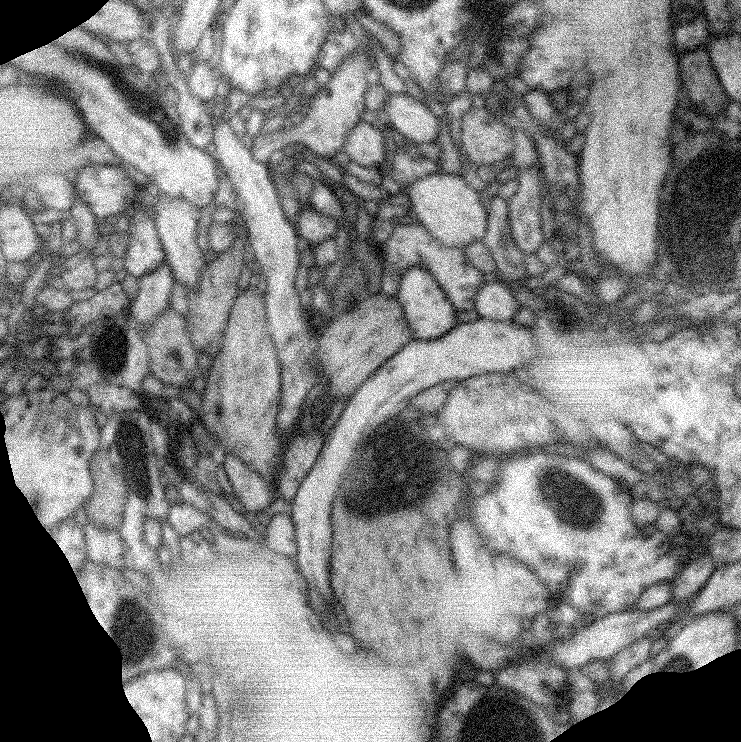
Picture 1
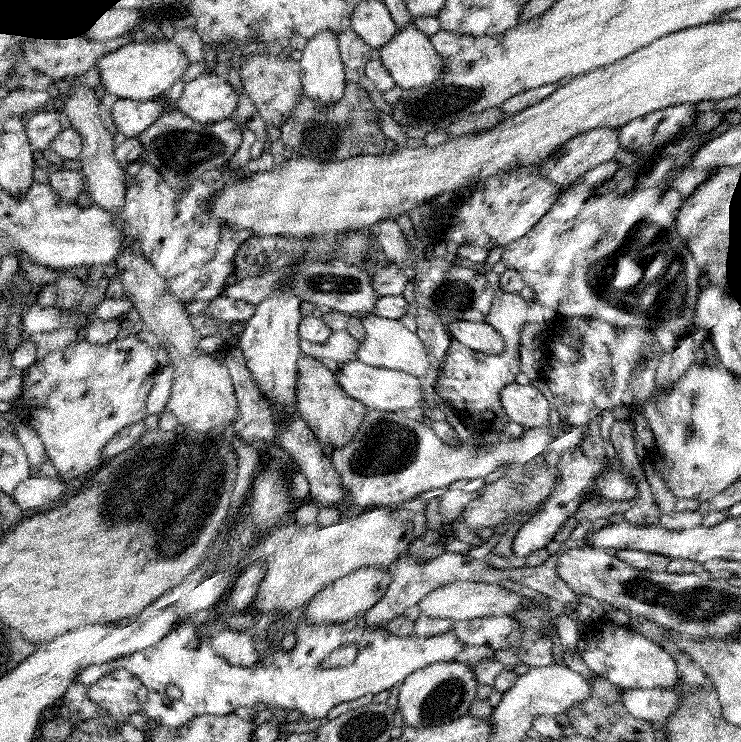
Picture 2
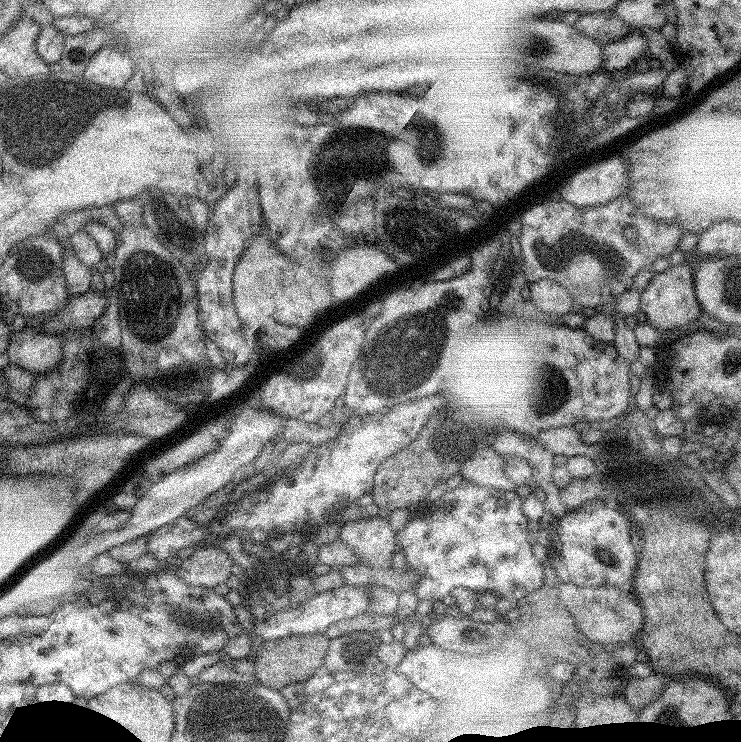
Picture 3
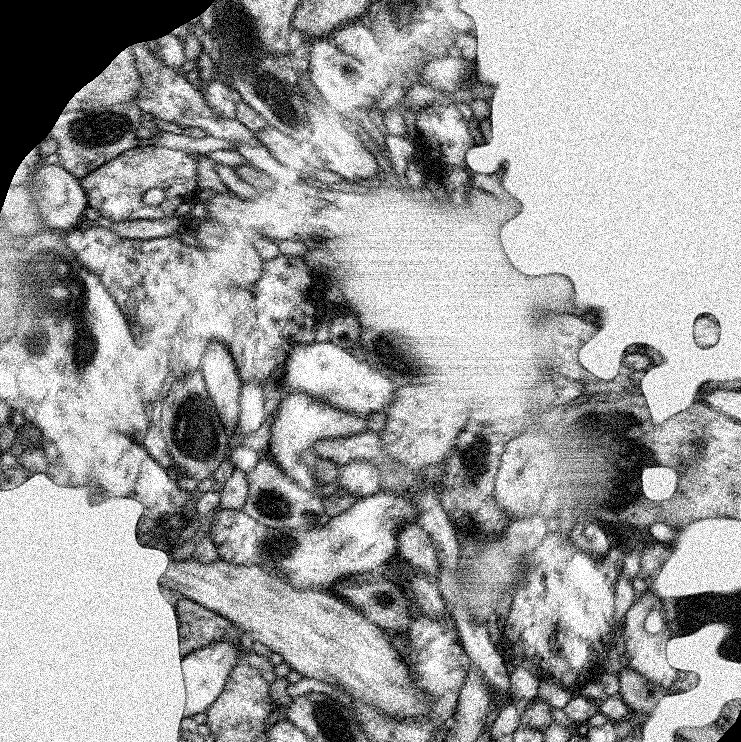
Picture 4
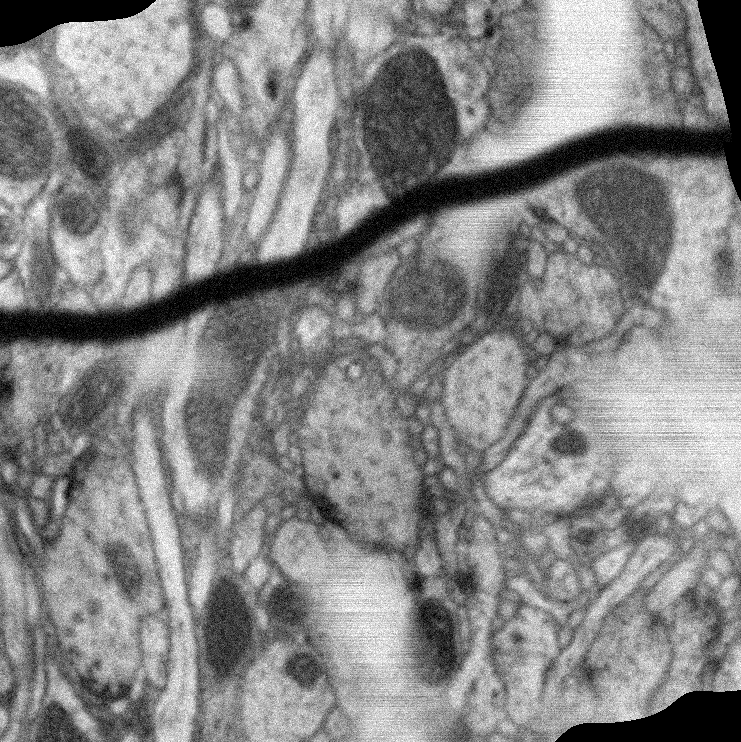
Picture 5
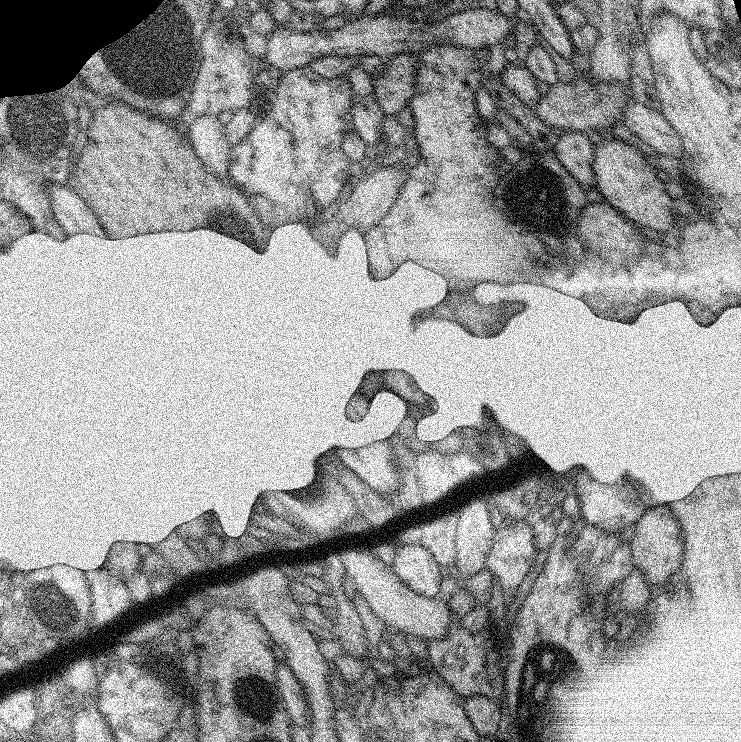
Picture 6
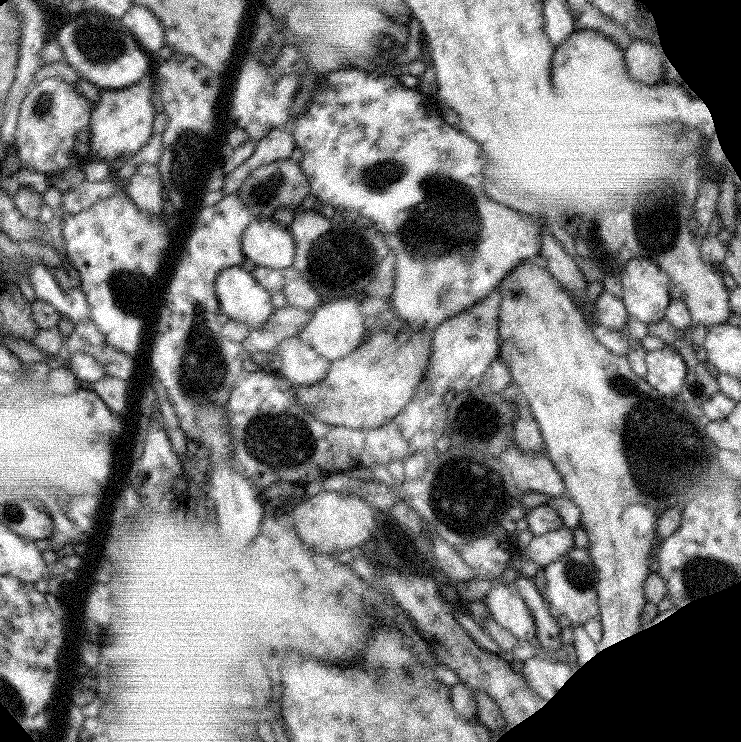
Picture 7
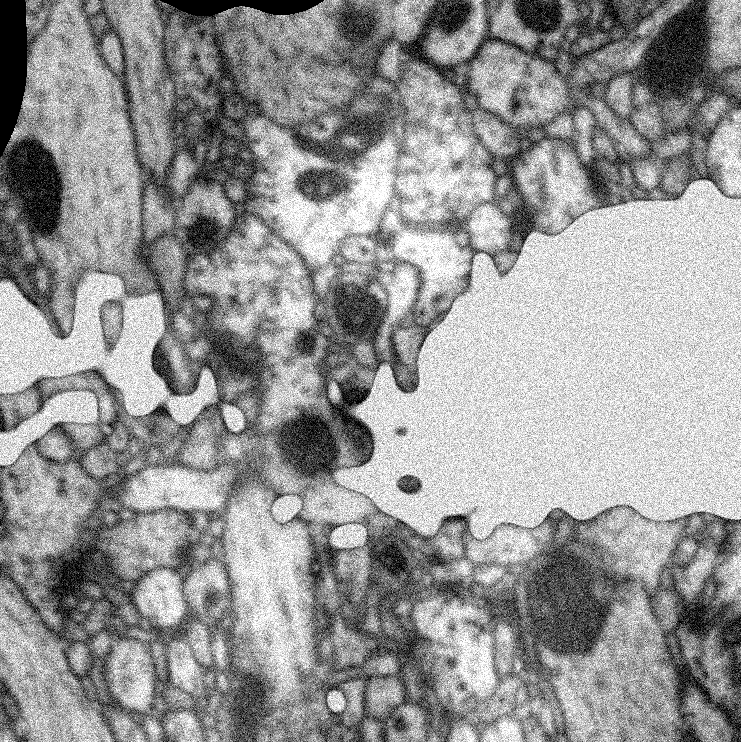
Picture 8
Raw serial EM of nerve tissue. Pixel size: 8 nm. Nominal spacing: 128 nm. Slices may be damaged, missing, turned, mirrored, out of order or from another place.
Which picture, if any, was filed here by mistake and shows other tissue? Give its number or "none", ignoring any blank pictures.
5

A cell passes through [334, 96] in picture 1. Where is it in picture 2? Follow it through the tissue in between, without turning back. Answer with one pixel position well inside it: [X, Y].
[400, 455]

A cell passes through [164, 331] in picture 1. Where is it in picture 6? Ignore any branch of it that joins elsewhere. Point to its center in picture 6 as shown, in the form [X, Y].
[121, 554]

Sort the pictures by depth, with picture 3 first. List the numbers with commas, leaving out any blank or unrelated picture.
3, 7, 8, 4, 2, 6, 1

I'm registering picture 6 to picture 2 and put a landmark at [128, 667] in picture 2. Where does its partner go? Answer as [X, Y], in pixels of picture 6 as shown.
[41, 223]

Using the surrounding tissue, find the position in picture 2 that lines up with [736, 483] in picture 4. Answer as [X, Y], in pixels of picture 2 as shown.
[23, 587]

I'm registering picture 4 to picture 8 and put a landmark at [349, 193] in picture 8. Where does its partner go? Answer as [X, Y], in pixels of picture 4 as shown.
[99, 351]

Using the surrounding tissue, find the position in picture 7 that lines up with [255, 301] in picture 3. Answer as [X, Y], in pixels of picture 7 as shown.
[396, 385]

